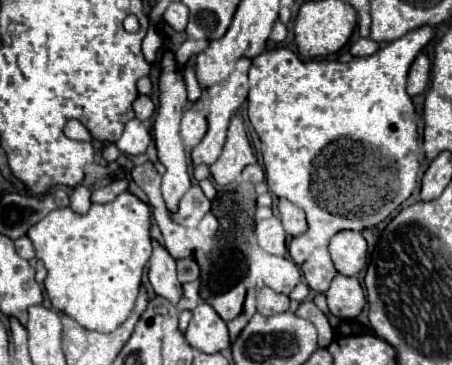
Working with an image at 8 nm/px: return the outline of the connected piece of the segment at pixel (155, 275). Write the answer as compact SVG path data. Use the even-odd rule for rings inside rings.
M151 238L151 246L153 254L147 270L149 282L157 296L163 296L171 304L175 304L181 298L181 284L175 274L175 258L155 238Z

